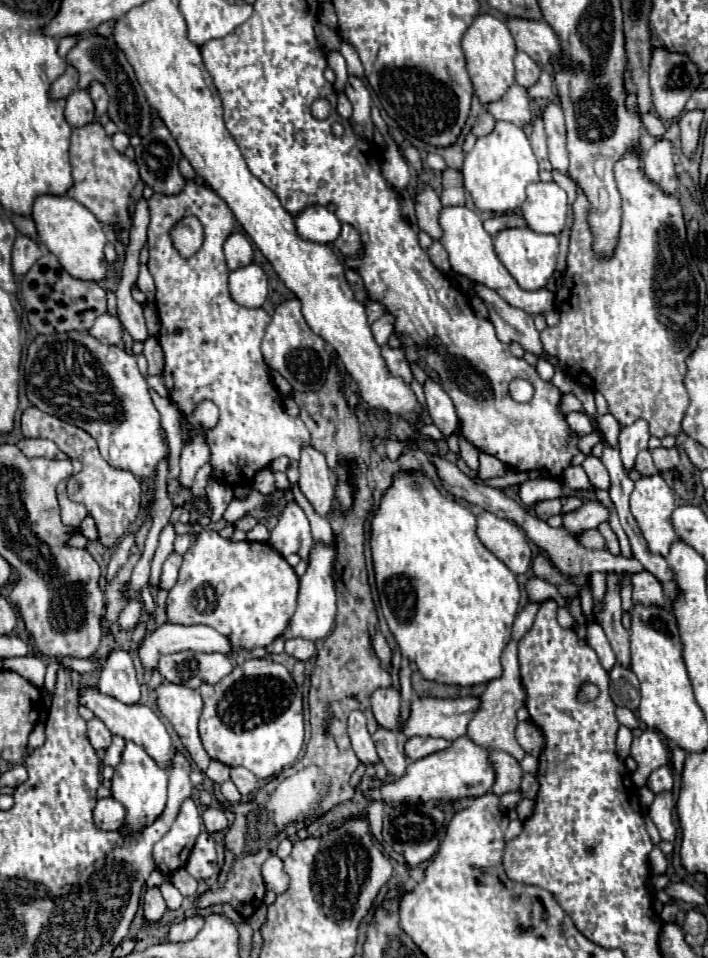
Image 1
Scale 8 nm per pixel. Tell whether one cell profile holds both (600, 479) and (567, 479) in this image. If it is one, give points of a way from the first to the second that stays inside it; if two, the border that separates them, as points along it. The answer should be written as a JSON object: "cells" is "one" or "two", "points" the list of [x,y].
{"cells":"two","points":[[581,465],[584,468],[585,474],[588,476],[589,484],[591,484],[592,488]]}

